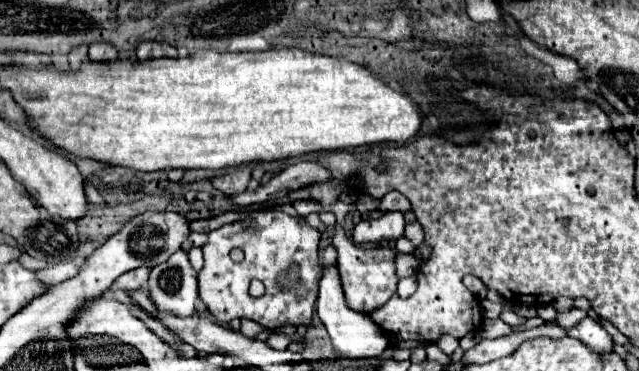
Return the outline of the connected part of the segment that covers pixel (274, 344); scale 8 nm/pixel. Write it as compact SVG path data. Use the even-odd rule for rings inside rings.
M273 334L269 340L267 340L267 344L271 346L271 348L277 348L277 350L287 350L287 346L291 344L291 342L305 342L305 338L303 336L285 336L285 334Z

